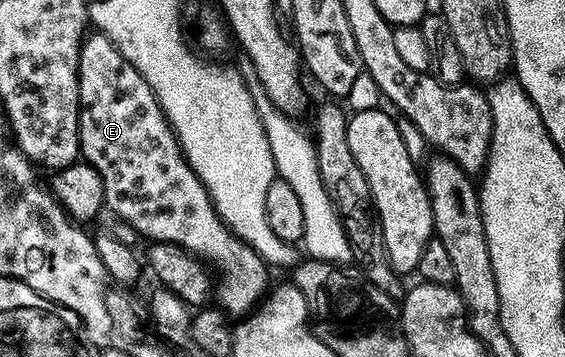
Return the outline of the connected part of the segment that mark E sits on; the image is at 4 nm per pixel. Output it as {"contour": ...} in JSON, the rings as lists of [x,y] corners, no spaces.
{"contour":[[[99,30],[93,33],[93,36],[92,33],[85,35],[80,45],[80,155],[91,168],[98,170],[102,178],[107,211],[115,219],[128,223],[137,237],[145,236],[145,241],[161,240],[167,244],[177,244],[193,256],[210,262],[211,267],[218,273],[214,284],[215,303],[229,317],[247,317],[265,299],[269,291],[269,265],[265,264],[262,257],[247,242],[224,224],[208,188],[188,165],[176,131],[172,129],[158,98],[150,90],[150,82],[146,82],[146,78],[142,78],[142,74],[134,70],[134,66],[130,66],[130,62],[112,45],[108,36]]]}

